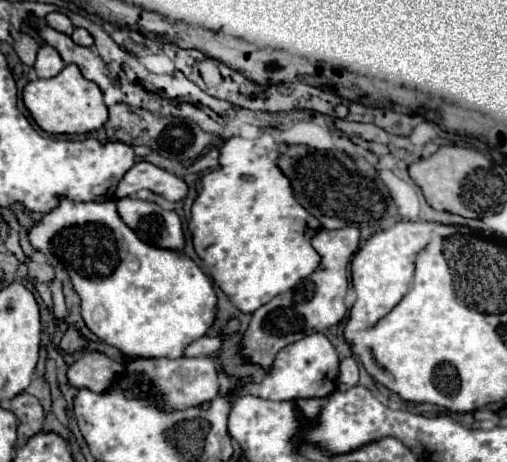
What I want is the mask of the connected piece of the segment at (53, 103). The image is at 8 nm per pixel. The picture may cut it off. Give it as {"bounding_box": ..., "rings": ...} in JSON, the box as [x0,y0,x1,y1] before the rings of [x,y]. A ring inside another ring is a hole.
{"bounding_box":[22,65,108,135],"rings":[[[66,65],[56,77],[30,81],[24,87],[22,99],[36,125],[52,135],[88,135],[102,129],[108,119],[108,109],[104,105],[100,87],[94,81],[82,77],[76,65]]]}

